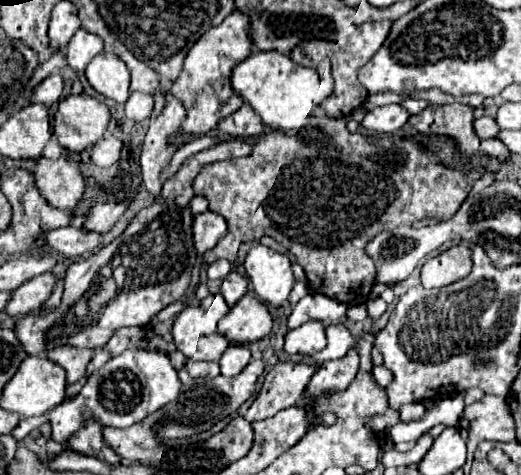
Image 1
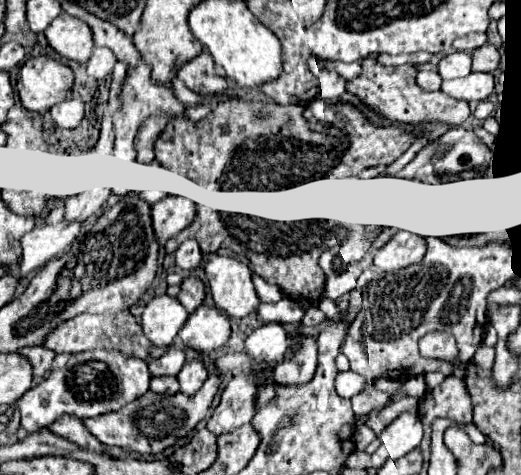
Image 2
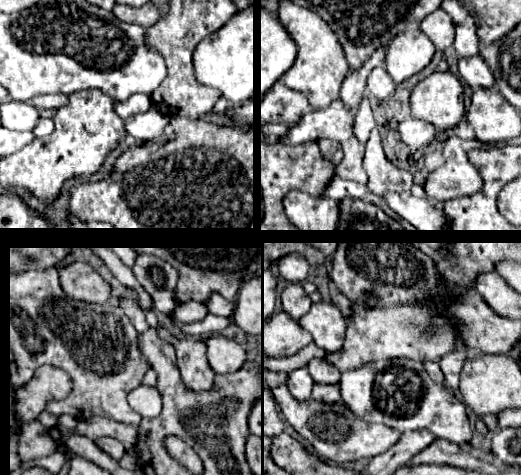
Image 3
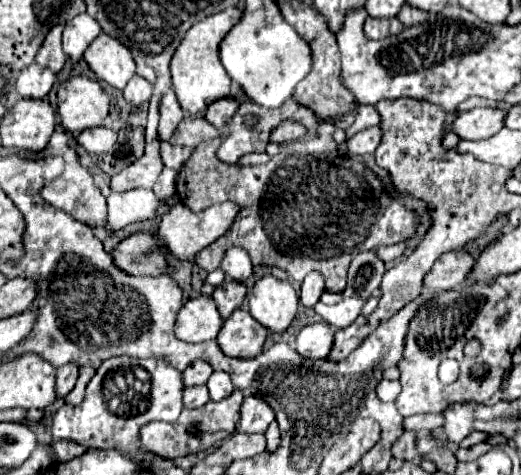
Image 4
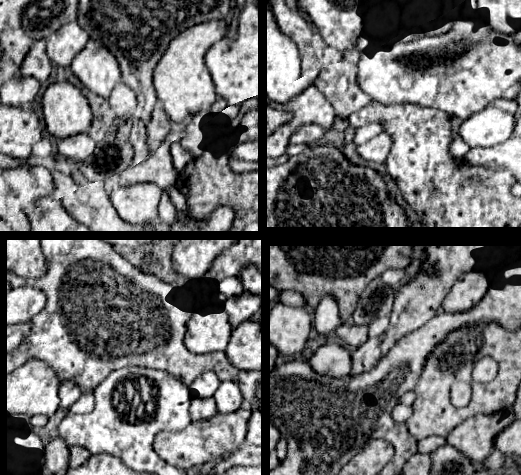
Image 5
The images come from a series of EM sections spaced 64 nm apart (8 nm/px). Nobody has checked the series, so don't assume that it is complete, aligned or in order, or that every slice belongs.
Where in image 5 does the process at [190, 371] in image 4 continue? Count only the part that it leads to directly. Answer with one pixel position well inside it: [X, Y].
[206, 385]

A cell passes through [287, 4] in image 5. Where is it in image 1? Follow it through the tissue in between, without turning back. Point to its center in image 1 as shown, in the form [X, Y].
[351, 47]

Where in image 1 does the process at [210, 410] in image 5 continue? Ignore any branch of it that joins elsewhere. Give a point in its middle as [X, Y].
[198, 370]

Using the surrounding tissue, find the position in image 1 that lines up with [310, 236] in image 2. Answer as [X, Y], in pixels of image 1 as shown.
[354, 225]

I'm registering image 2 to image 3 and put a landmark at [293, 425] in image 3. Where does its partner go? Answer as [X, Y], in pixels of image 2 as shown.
[197, 422]

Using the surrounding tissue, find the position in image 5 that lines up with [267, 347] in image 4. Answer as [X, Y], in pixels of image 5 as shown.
[279, 365]

